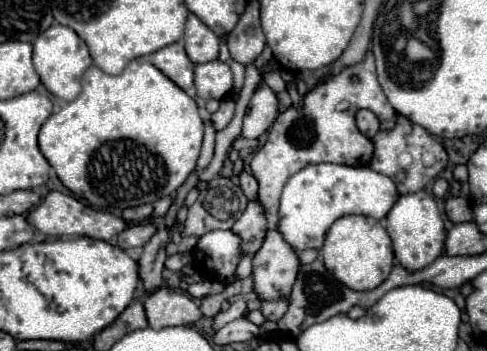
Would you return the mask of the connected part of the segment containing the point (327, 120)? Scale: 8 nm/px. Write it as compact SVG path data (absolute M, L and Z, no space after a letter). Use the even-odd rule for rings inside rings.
M369 52L363 62L347 66L339 74L331 74L325 78L325 82L317 84L303 96L303 108L291 106L285 112L277 116L273 122L267 142L253 154L251 158L251 174L259 182L259 200L267 212L267 218L271 224L275 224L279 214L279 196L283 192L283 186L287 180L311 164L321 162L335 162L335 164L347 164L347 166L367 166L373 156L373 144L367 136L363 136L355 124L357 110L371 110L379 116L379 120L389 120L395 116L393 106L389 104L385 92L381 90L381 84L375 74L375 58ZM357 74L359 82L351 82L349 76ZM347 100L349 108L339 112L337 104Z

